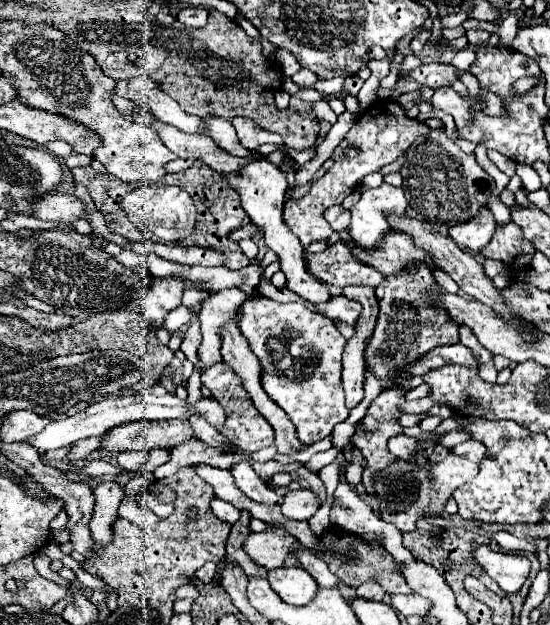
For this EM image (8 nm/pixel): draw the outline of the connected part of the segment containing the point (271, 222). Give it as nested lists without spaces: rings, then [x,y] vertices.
[[[256,160],[256,162],[248,164],[242,170],[242,176],[224,174],[224,178],[240,194],[242,208],[250,216],[250,220],[254,224],[258,224],[258,226],[264,228],[264,242],[266,242],[266,246],[280,260],[280,270],[286,276],[286,288],[292,290],[292,292],[296,292],[304,300],[310,300],[310,302],[316,302],[316,304],[328,302],[332,298],[328,286],[324,282],[318,282],[318,278],[306,270],[306,264],[304,264],[304,248],[300,246],[300,240],[284,226],[282,206],[286,202],[286,190],[288,190],[288,182],[286,182],[284,174],[276,166],[272,166],[268,160]]]

